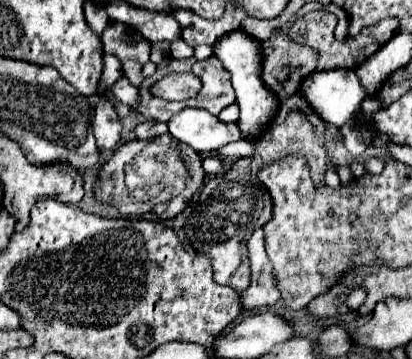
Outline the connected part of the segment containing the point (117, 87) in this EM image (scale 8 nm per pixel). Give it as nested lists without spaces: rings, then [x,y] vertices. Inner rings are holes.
[[[121,77],[115,85],[111,85],[111,95],[121,101],[123,105],[129,105],[133,111],[137,111],[139,103],[141,103],[141,97],[139,97],[139,87],[131,85],[127,77]]]

